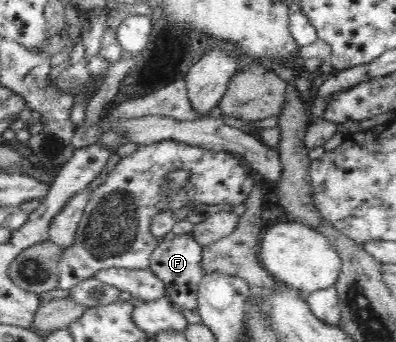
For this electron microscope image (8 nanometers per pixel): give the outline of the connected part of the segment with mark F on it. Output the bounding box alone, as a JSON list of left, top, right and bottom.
[149,233,204,310]

